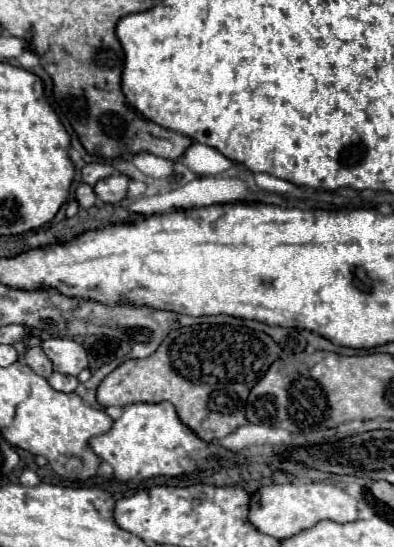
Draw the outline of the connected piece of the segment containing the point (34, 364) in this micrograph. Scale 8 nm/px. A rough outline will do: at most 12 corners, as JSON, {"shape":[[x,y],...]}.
{"shape":[[29,335],[23,359],[37,375],[51,377],[49,357],[41,339]]}

